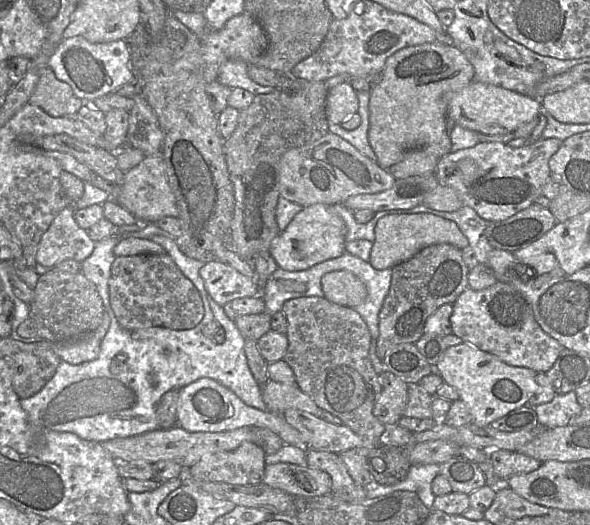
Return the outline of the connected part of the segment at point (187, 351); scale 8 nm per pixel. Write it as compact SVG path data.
M117 228L117 234L96 242L92 254L81 262L81 273L96 286L110 318L98 357L78 365L61 361L53 378L38 393L20 399L30 422L41 428L74 433L94 442L141 435L160 428L157 406L166 392L181 389L200 378L214 379L232 390L248 406L269 411L263 401L262 387L248 366L245 338L237 325L224 329L226 340L223 344L216 344L203 334L205 326L215 320L204 280L200 276L200 269L206 262L185 255L171 236L150 235L147 239L161 245L198 289L204 306L202 321L190 330L165 327L126 330L120 326L113 309L109 310L109 279L112 263L116 259L114 247L127 238L129 232L138 234L138 231L119 232Z

